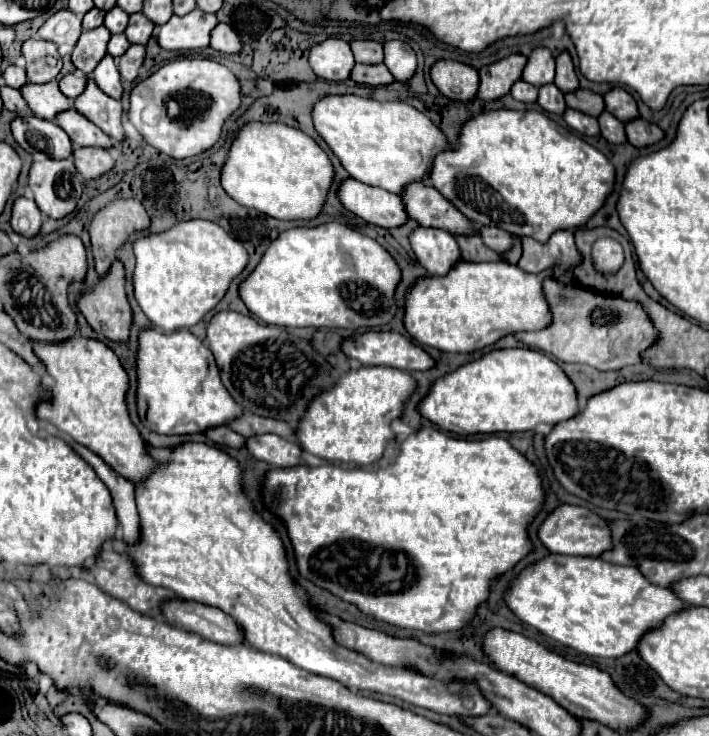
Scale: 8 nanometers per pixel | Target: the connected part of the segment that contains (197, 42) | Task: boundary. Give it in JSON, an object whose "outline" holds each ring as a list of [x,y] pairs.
{"outline":[[[195,9],[185,17],[173,15],[163,27],[159,27],[157,41],[163,49],[171,49],[171,51],[203,49],[209,47],[211,31],[217,25],[219,25],[217,15]]]}

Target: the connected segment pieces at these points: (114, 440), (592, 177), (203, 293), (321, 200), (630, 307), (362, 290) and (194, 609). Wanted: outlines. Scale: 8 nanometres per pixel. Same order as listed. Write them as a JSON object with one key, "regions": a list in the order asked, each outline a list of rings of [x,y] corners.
{"regions":[[[[73,337],[65,345],[35,345],[37,357],[45,363],[47,373],[55,379],[51,389],[53,399],[37,405],[37,415],[53,423],[61,433],[73,437],[75,443],[91,449],[111,469],[131,483],[145,481],[155,469],[157,461],[149,455],[145,439],[133,425],[127,409],[129,375],[119,363],[117,355],[101,341]]],[[[501,109],[477,115],[463,125],[455,151],[437,157],[431,185],[479,227],[499,227],[517,237],[533,237],[545,243],[555,231],[575,231],[583,227],[605,205],[615,185],[615,167],[601,151],[545,113]]],[[[183,221],[167,233],[147,235],[133,245],[137,265],[133,275],[135,297],[149,321],[171,333],[197,325],[227,293],[231,281],[243,273],[249,253],[217,223]]],[[[283,123],[245,125],[221,171],[221,185],[237,203],[281,221],[315,219],[327,201],[333,179],[333,163],[315,139]]],[[[549,277],[543,281],[543,291],[553,311],[553,325],[543,331],[515,333],[515,337],[563,363],[583,363],[599,371],[619,371],[641,363],[641,353],[659,339],[659,331],[639,301],[561,285]]],[[[325,223],[319,227],[289,229],[271,243],[257,269],[241,285],[241,299],[247,309],[267,325],[281,327],[327,327],[327,329],[375,329],[393,321],[397,313],[395,289],[401,281],[401,269],[391,253],[371,237],[353,231],[341,223]]],[[[173,599],[163,605],[163,615],[171,625],[185,627],[211,641],[223,645],[243,643],[243,633],[237,623],[231,617],[225,617],[225,613],[215,607],[185,599]]]]}

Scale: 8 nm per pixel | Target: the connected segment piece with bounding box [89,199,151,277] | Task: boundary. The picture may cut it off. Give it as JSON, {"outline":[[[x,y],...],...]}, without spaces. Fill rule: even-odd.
{"outline":[[[135,199],[113,201],[95,215],[89,235],[95,253],[95,269],[99,277],[105,277],[121,245],[127,243],[133,233],[149,229],[149,225],[151,219],[147,211]]]}

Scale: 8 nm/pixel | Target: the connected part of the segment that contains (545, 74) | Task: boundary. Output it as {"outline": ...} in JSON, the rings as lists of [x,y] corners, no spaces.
{"outline":[[[535,49],[523,69],[523,81],[533,87],[543,87],[555,79],[555,59],[549,49]]]}

